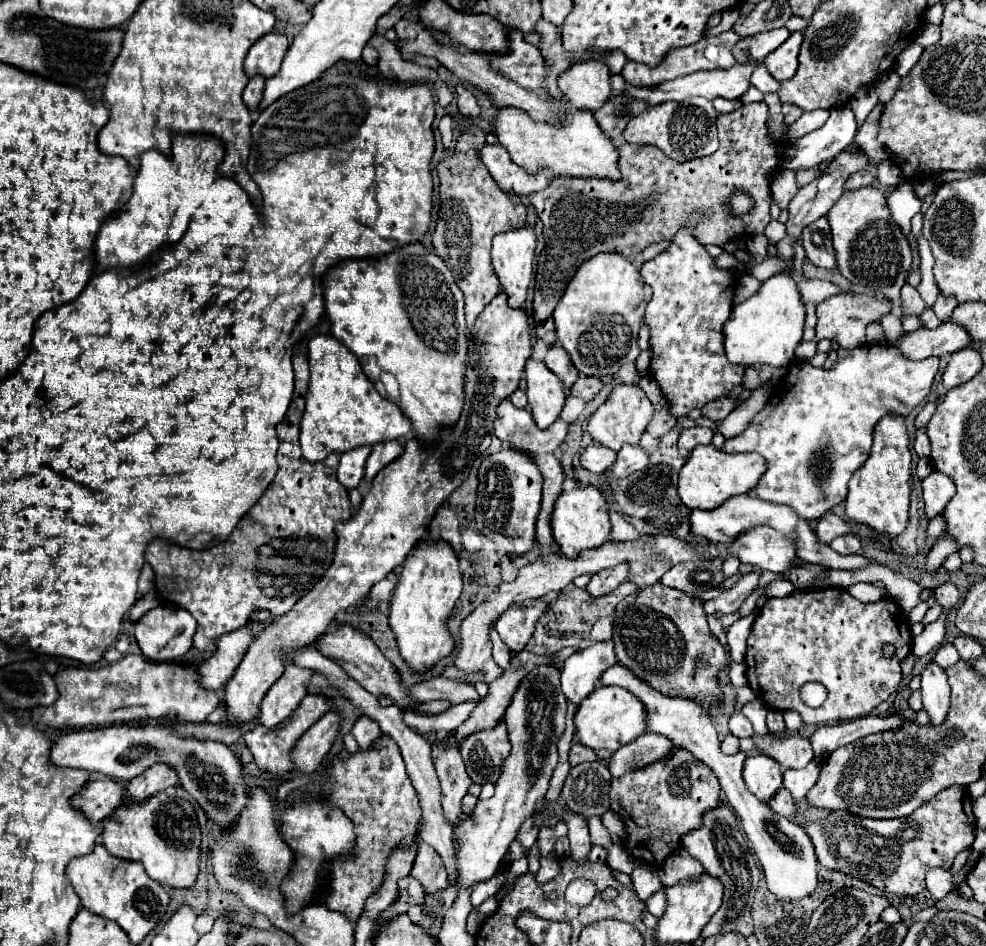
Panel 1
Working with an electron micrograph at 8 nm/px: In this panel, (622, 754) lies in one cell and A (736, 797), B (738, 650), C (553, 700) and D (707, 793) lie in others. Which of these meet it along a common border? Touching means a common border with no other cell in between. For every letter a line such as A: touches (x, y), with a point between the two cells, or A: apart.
A: touches (663, 735)
B: apart
C: apart
D: touches (645, 766)

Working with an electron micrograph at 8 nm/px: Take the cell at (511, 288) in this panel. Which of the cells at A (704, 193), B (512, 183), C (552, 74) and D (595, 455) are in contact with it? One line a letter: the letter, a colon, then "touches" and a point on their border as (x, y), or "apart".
A: touches (534, 271)
B: apart
C: apart
D: apart

